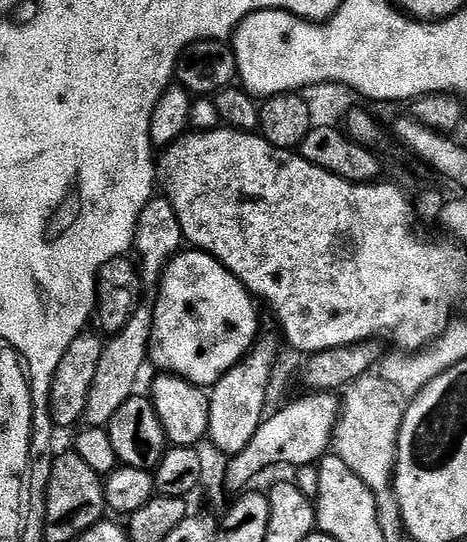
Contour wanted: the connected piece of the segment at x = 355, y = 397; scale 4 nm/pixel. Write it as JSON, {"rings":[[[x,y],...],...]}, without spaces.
{"rings":[[[365,374],[352,381],[343,396],[331,429],[331,451],[365,483],[377,501],[384,502],[394,492],[396,443],[404,421],[406,397],[378,374]]]}

